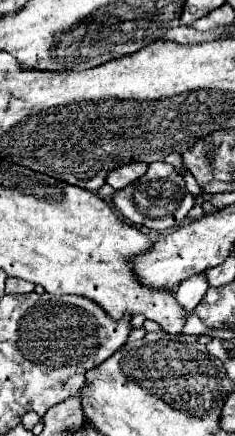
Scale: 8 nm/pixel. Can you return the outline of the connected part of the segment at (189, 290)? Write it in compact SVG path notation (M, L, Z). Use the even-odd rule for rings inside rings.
M199 273L199 275L183 281L183 285L179 285L179 289L175 291L175 299L185 309L185 313L193 313L193 309L197 307L201 297L205 295L207 287L209 285L205 281L205 273Z

